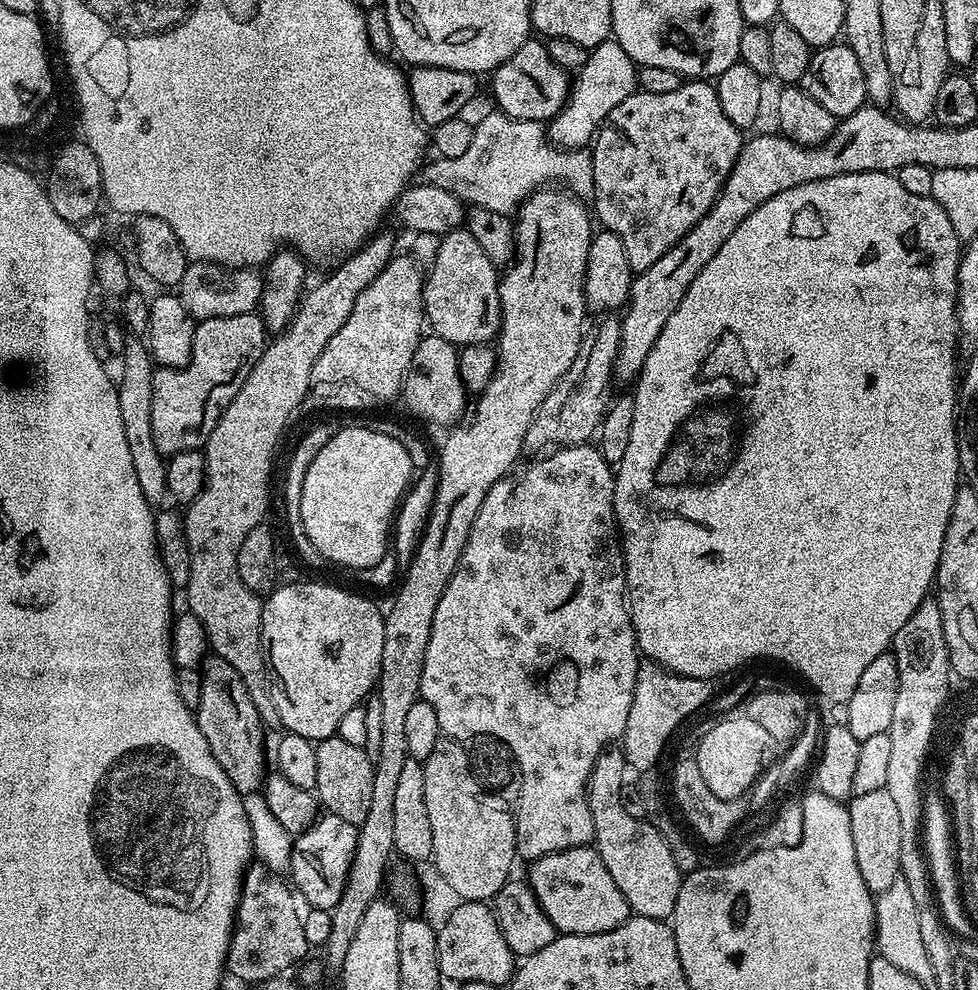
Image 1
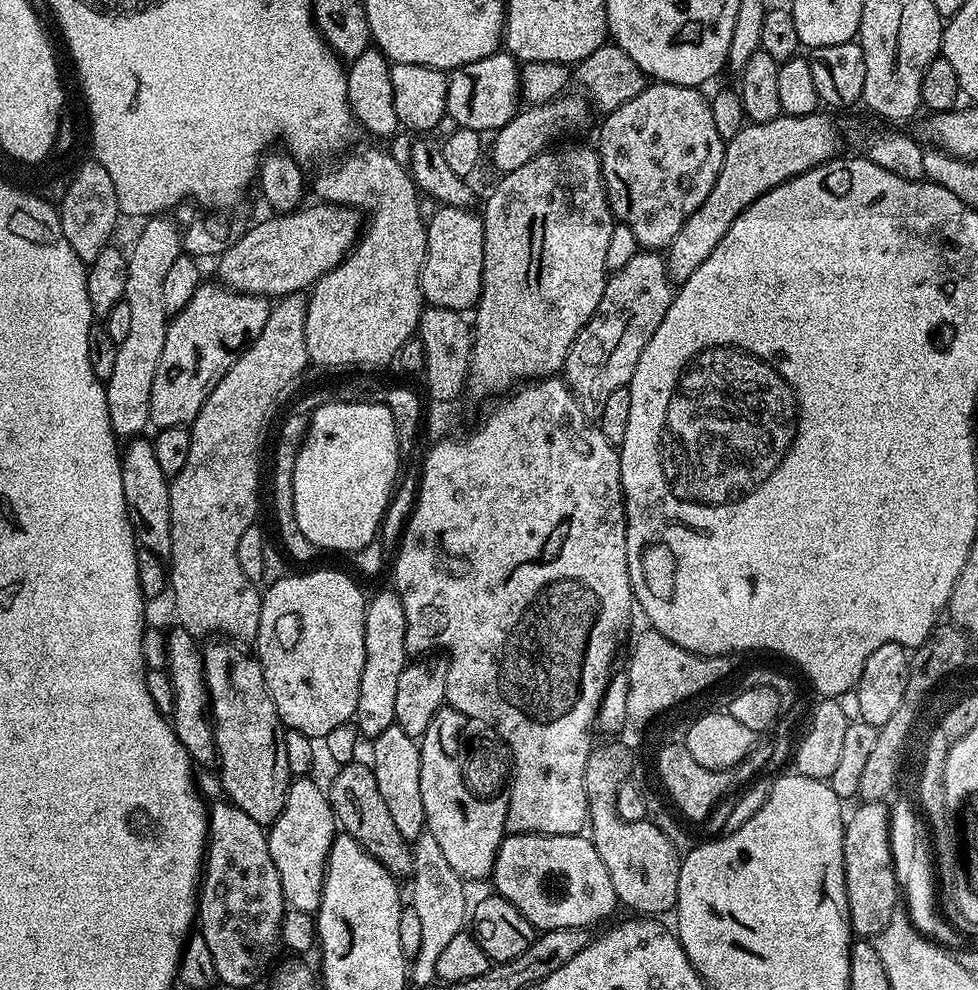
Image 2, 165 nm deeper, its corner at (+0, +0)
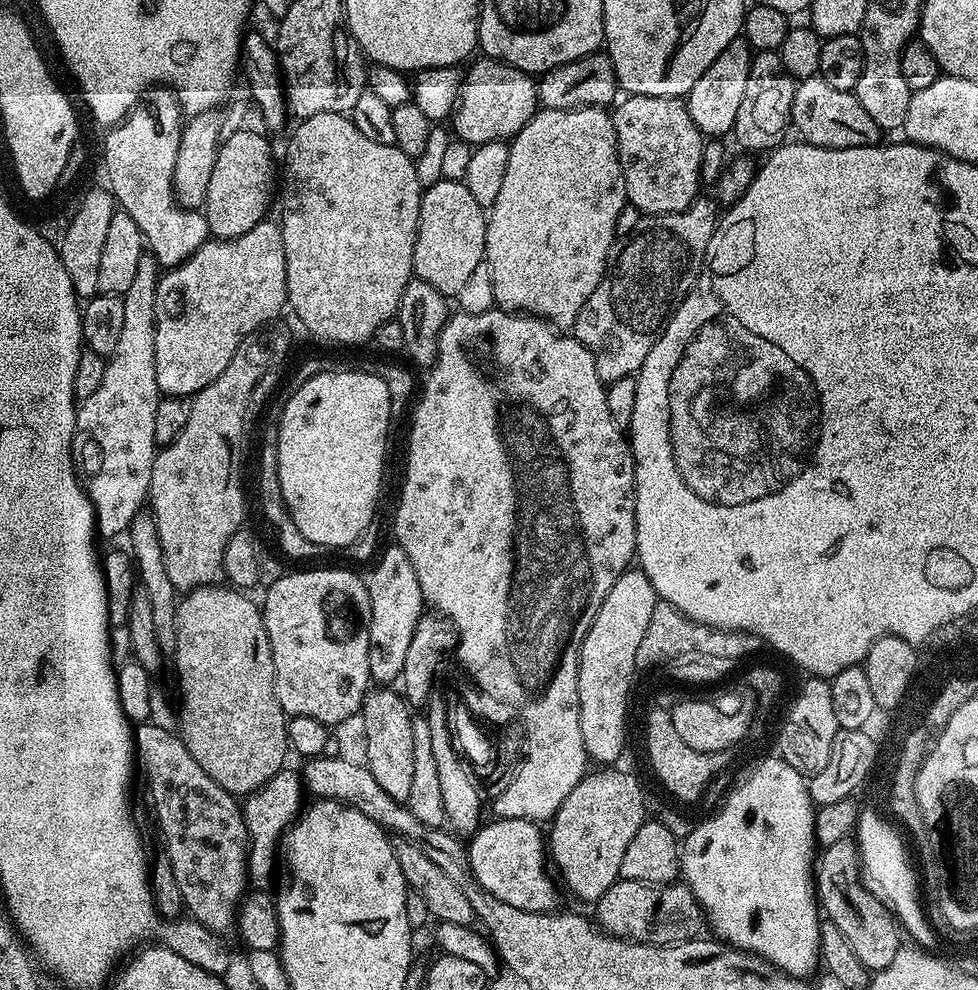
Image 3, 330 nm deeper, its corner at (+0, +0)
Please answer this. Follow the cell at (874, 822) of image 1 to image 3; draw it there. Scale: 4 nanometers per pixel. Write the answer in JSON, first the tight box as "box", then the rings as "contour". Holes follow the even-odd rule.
{"box":[814,839,902,973],"contour":[[[855,839],[834,842],[819,853],[814,868],[814,891],[823,915],[832,920],[842,934],[846,934],[846,942],[850,942],[854,954],[858,954],[858,962],[862,962],[869,973],[881,972],[894,962],[894,954],[902,946],[902,932],[892,911],[874,898],[874,894],[870,894],[860,881],[860,851],[856,848]]]}

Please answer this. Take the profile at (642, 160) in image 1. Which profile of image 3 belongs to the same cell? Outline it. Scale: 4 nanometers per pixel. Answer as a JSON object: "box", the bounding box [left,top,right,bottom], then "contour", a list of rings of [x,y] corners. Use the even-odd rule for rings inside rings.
{"box":[611,96,706,216],"contour":[[[628,96],[621,104],[620,102],[621,100],[615,105],[616,112],[613,111],[611,117],[616,127],[628,203],[634,205],[644,216],[684,212],[701,195],[700,167],[703,146],[706,143],[698,126],[694,126],[694,118],[690,118],[687,103],[674,96]]]}

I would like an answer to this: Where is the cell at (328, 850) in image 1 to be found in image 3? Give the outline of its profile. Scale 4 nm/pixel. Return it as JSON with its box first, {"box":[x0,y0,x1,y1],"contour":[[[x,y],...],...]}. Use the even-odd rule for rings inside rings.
{"box":[242,766,306,890],"contour":[[[288,766],[281,768],[278,774],[274,774],[274,778],[270,778],[270,782],[263,784],[242,804],[245,826],[248,831],[248,879],[251,887],[256,890],[269,887],[268,883],[271,882],[272,875],[276,872],[276,864],[278,868],[278,849],[281,847],[282,837],[299,817],[302,805],[305,803],[306,789],[301,773],[291,772],[290,768]]]}

